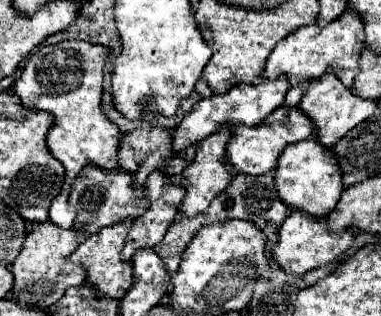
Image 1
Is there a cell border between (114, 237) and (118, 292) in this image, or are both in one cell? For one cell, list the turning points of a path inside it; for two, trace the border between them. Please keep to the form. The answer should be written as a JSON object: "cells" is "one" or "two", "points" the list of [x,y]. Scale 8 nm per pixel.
{"cells":"one","points":[[105,241],[100,279]]}

